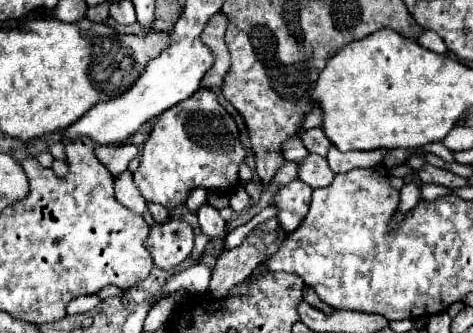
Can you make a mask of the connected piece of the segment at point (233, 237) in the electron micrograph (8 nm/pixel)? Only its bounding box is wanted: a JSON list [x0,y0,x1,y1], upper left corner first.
[224,216,260,250]

